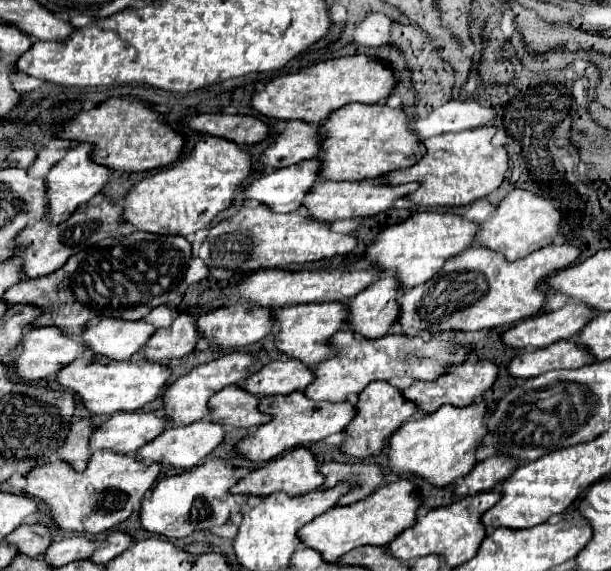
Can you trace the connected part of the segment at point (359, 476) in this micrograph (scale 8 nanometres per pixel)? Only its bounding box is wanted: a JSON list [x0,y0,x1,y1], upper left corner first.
[321,461,385,505]

